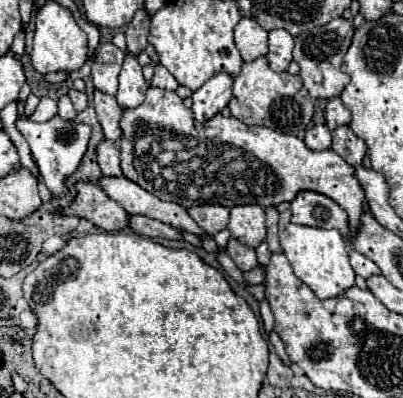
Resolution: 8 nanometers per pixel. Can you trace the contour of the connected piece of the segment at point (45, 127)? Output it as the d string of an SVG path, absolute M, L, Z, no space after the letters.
M55 115L53 119L49 119L45 123L17 119L17 129L25 135L27 143L31 145L33 159L41 171L41 177L43 177L47 189L57 197L67 195L67 185L65 185L67 177L71 177L77 171L77 167L87 151L91 127L85 123L77 123L77 121L63 121L59 115Z

